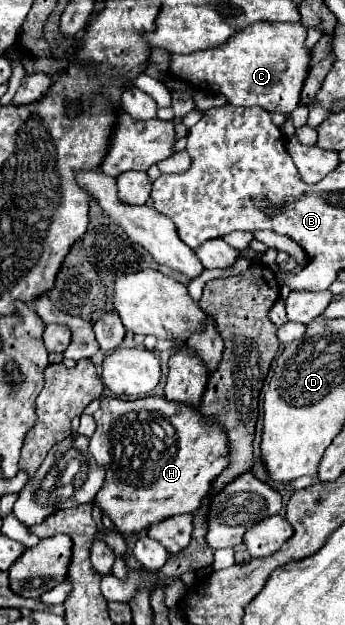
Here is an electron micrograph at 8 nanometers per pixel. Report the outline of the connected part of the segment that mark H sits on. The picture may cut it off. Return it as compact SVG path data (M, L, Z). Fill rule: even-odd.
M102 397L102 409L94 413L96 431L90 437L90 453L96 463L106 467L106 479L96 495L96 503L106 513L118 533L138 533L166 517L194 513L202 499L210 493L214 477L218 477L230 463L230 449L226 431L214 423L202 423L202 413L194 405L168 401L166 397L146 399L116 399Z

